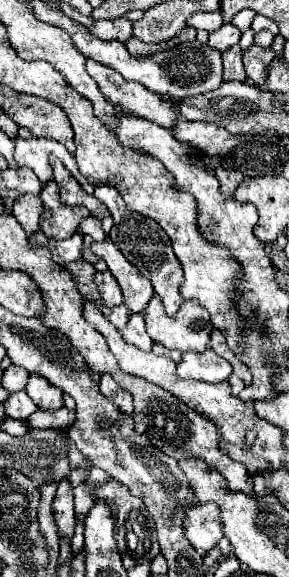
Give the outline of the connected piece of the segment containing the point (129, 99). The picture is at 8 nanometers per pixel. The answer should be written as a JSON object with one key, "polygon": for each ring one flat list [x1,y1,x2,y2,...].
{"polygon":[[88,60,86,62,86,70,98,82,100,90,104,92,104,96,112,104,120,104,126,112,134,112,136,116,142,116,146,120,152,120,152,122,156,122,156,124,160,124,160,126,164,126,168,130,174,130,174,126,176,126,178,118,180,118,180,112,176,110,178,100,174,100,172,96,166,96,166,94,164,96,162,94,156,94,156,92,148,90,146,86,140,86,138,82,128,82,116,70,110,70,108,66,102,66,102,64,94,62,94,60]]}

